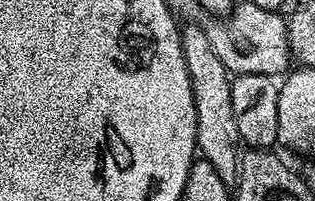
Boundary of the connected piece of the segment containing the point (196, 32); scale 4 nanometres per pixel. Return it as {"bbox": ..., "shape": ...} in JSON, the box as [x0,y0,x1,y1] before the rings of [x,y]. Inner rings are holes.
{"bbox":[181,21,242,185],"shape":[[[193,21],[181,27],[181,44],[183,59],[187,61],[187,73],[191,77],[191,89],[195,97],[195,113],[197,114],[197,150],[200,158],[208,161],[223,177],[223,181],[233,185],[237,182],[237,172],[241,166],[242,152],[237,151],[239,140],[235,113],[231,105],[231,72],[219,61],[215,49],[211,49],[211,41],[207,33]]]}

